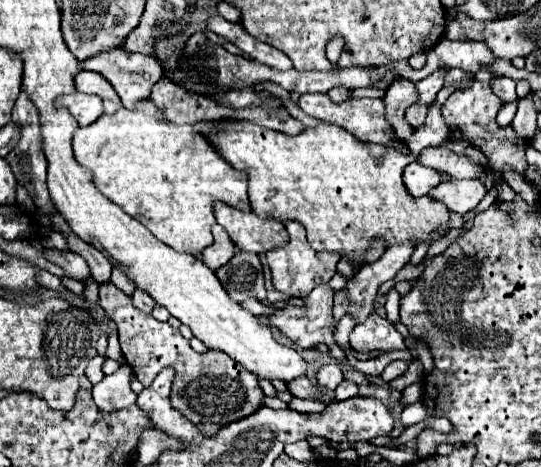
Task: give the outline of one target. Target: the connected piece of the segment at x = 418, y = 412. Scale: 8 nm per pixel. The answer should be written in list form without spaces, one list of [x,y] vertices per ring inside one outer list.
[[[414,403],[414,405],[408,405],[408,407],[402,411],[400,423],[402,423],[404,427],[412,427],[412,425],[424,421],[424,417],[426,417],[424,405],[422,405],[422,403]]]

